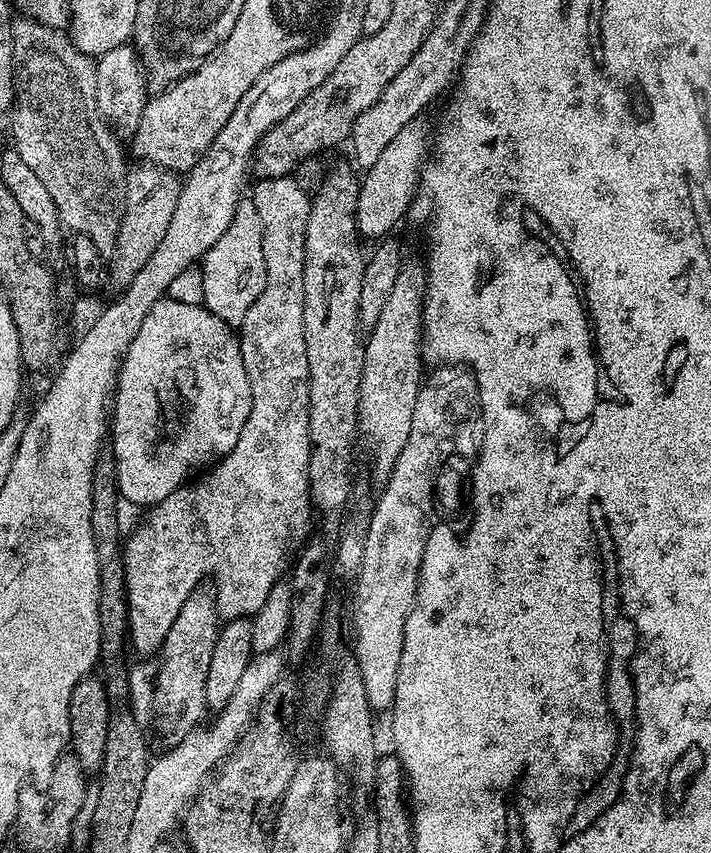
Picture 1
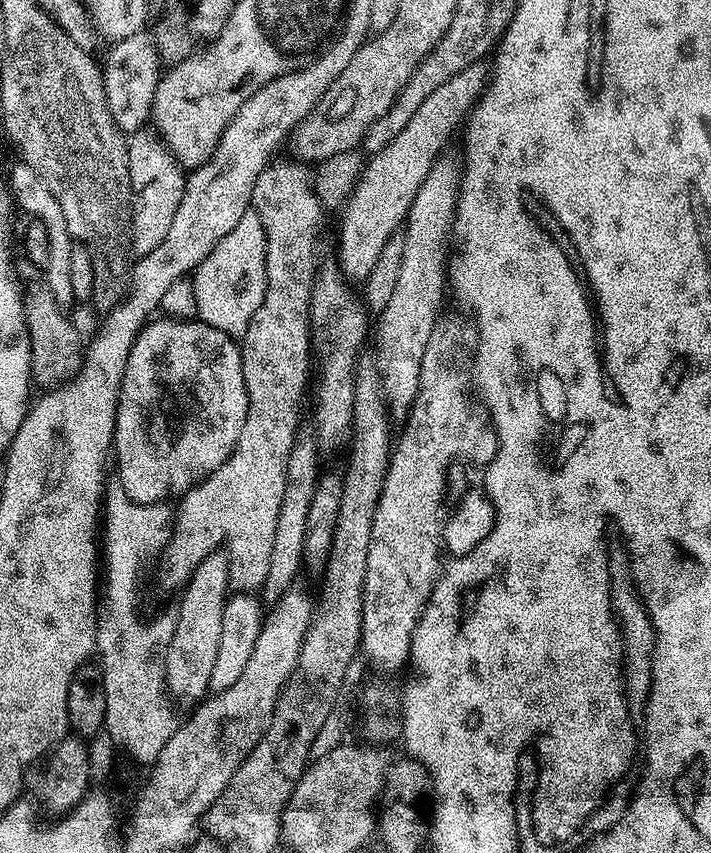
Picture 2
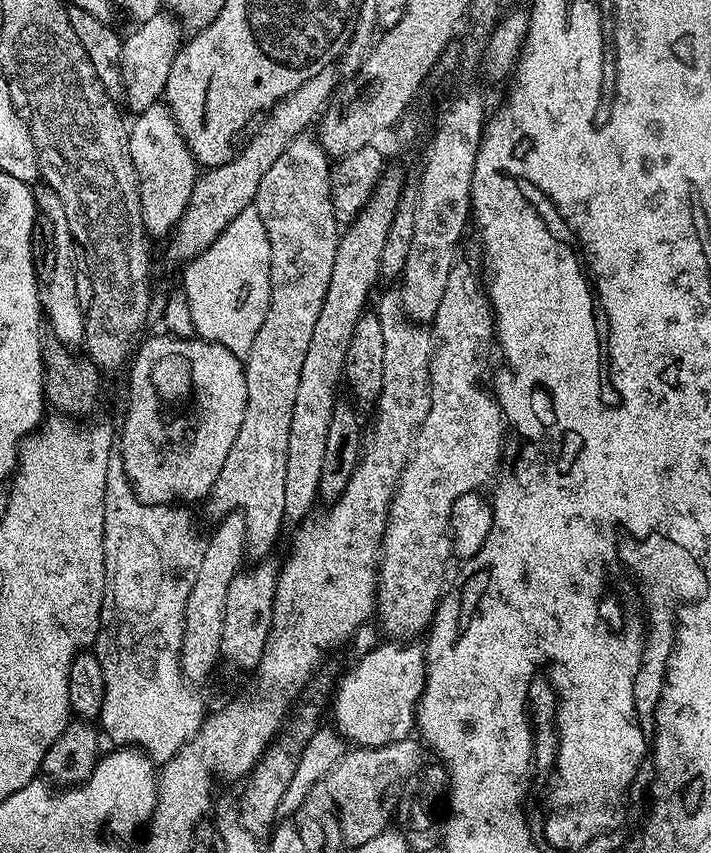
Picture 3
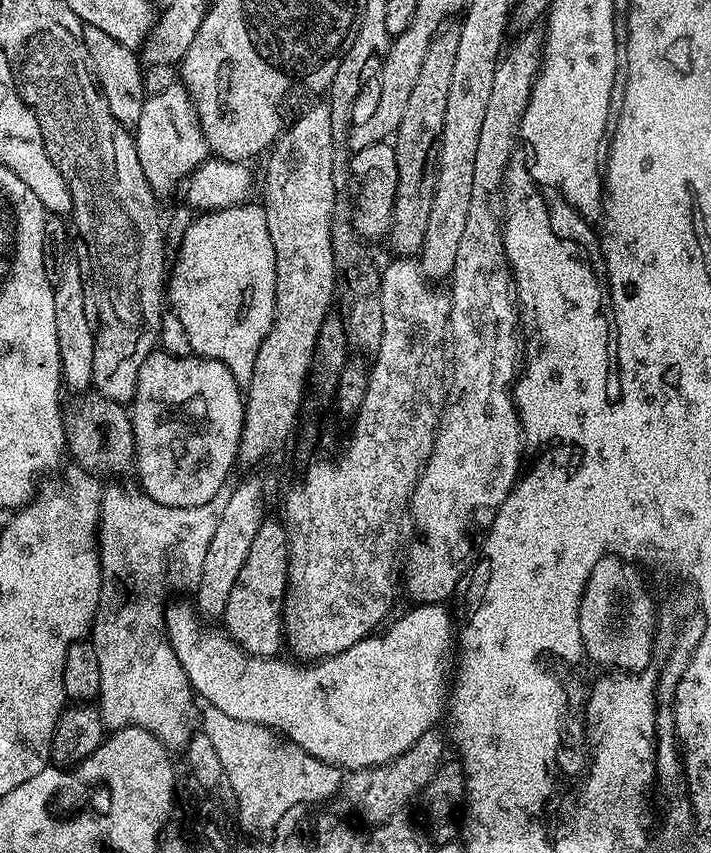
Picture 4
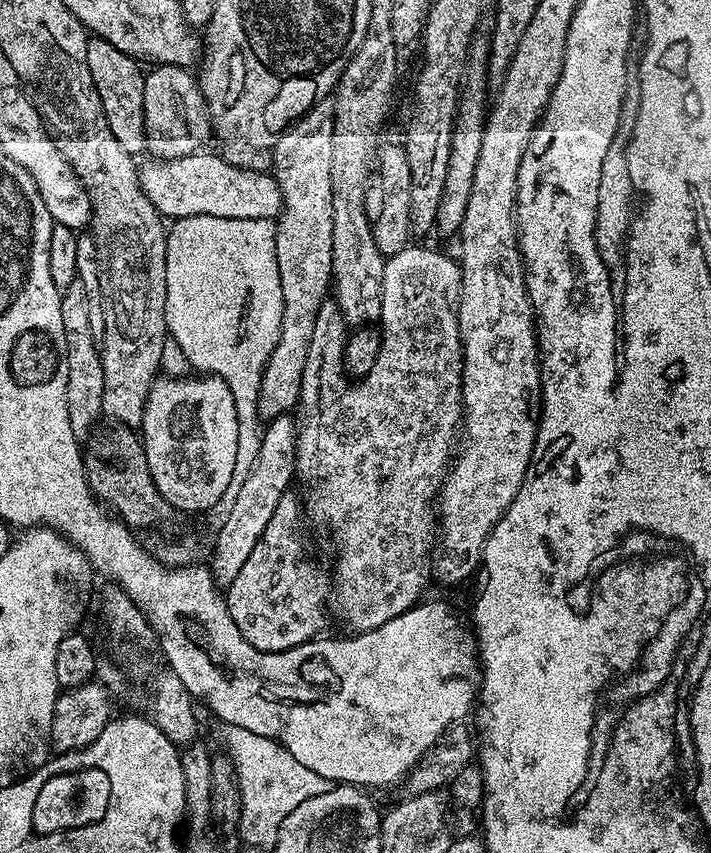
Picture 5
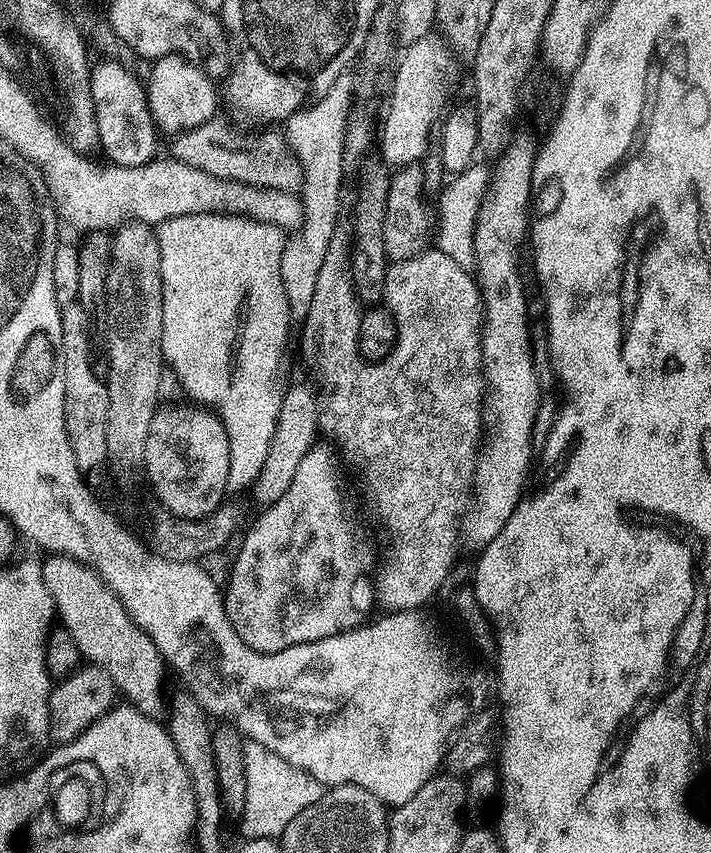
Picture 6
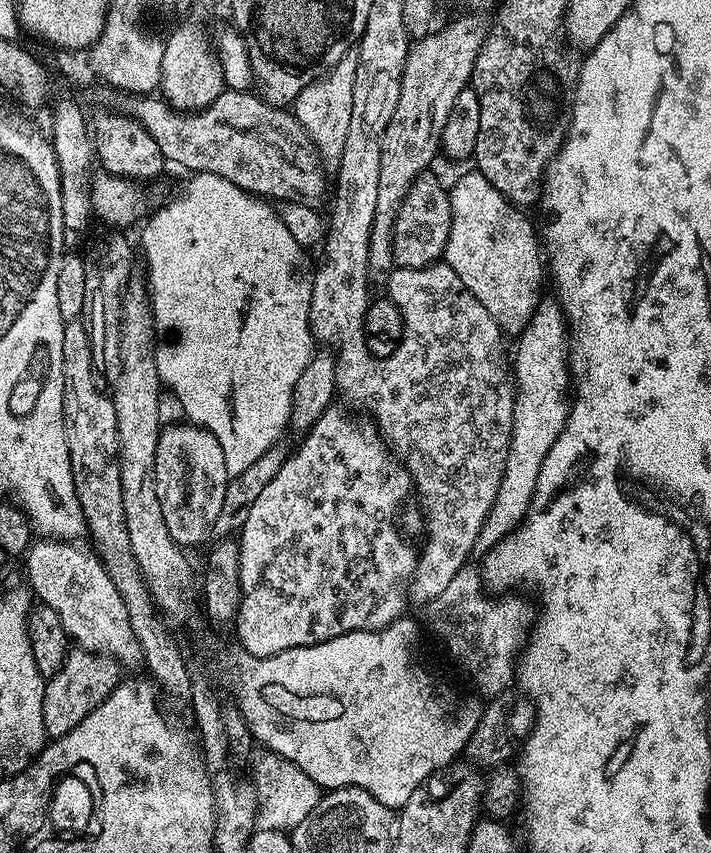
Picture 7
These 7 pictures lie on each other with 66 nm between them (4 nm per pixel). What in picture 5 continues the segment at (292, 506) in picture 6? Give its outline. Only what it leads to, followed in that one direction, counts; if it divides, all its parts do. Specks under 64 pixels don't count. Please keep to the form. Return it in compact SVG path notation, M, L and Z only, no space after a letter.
M285 494L266 530L262 530L250 558L238 570L238 578L226 590L234 626L238 626L250 646L263 652L290 650L317 639L323 633L320 631L324 628L324 615L327 617L330 612L330 572L325 565L323 568L308 557L303 523L301 501Z

